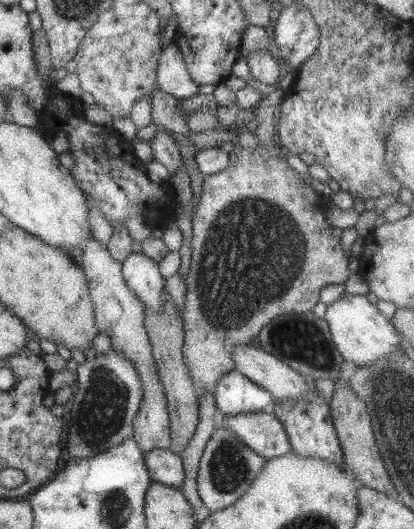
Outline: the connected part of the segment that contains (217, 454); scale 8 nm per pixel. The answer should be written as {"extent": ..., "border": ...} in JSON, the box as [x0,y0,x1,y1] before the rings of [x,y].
{"extent":[196,425,262,513],"border":[[[218,425],[207,440],[199,460],[196,484],[200,500],[210,513],[227,507],[248,490],[262,466],[262,457],[256,455],[250,447],[246,447],[230,429]]]}

